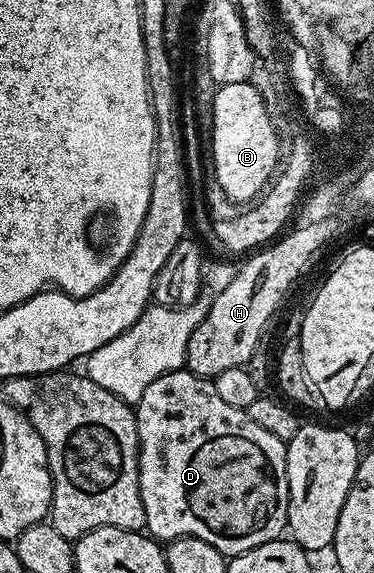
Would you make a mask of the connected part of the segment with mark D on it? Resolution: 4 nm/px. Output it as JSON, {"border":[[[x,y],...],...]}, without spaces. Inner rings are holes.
{"border":[[[181,369],[171,371],[158,381],[150,381],[142,393],[142,401],[134,404],[136,412],[136,428],[138,429],[138,441],[140,442],[140,496],[142,497],[142,509],[146,509],[146,521],[144,522],[147,534],[157,541],[171,541],[182,537],[198,537],[206,541],[206,545],[214,545],[225,557],[241,555],[252,551],[255,547],[261,547],[263,543],[269,543],[281,538],[288,526],[288,482],[286,481],[286,453],[288,448],[274,433],[266,433],[254,421],[250,421],[247,411],[234,409],[234,405],[226,405],[222,397],[218,397],[218,389],[214,389],[211,379],[204,379],[201,375],[195,375],[193,371]]]}

